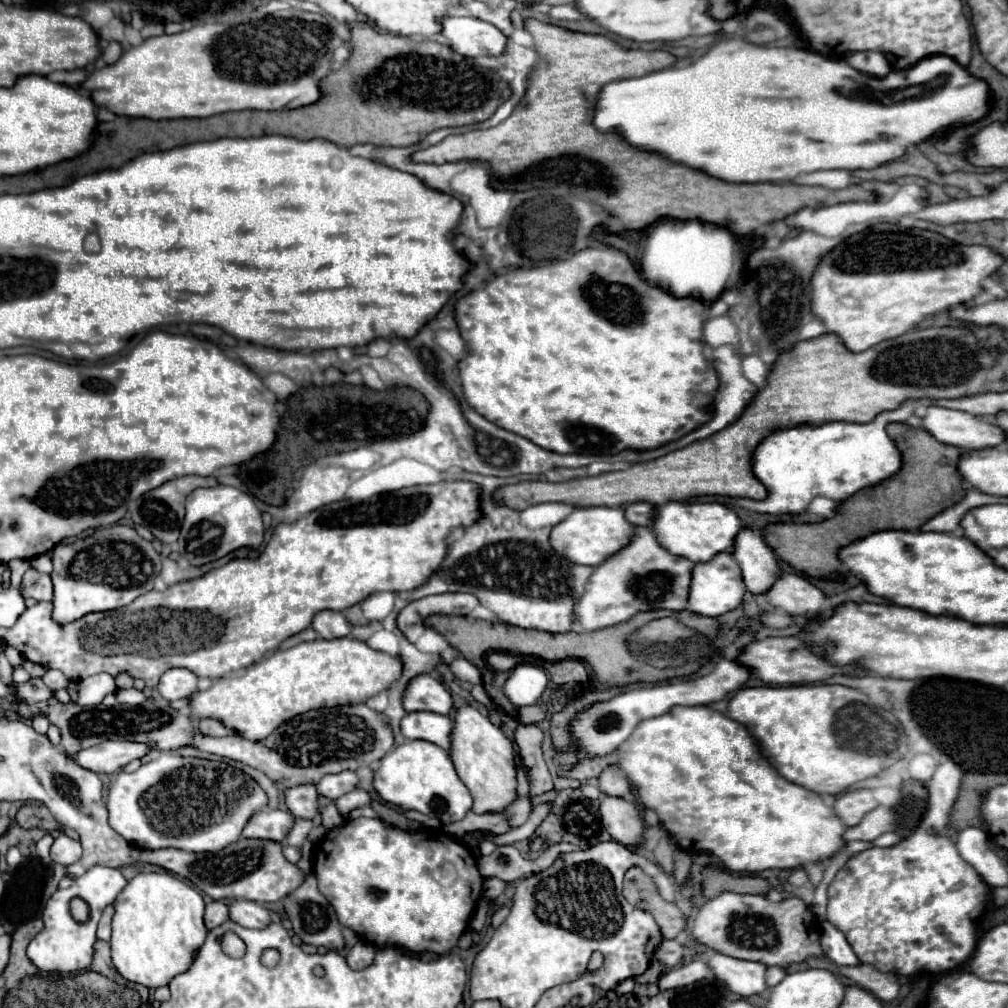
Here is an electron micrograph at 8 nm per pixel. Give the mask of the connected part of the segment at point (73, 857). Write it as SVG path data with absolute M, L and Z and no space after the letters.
M59 833L53 847L51 847L51 861L59 863L59 865L73 865L81 859L83 849L79 841L73 841L71 837L67 837L65 833Z

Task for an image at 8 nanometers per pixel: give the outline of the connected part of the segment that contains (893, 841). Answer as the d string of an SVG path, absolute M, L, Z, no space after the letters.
M883 833L881 837L877 837L871 845L873 847L881 847L881 849L885 849L885 847L893 847L893 845L897 845L901 841L901 837L897 835L897 833Z

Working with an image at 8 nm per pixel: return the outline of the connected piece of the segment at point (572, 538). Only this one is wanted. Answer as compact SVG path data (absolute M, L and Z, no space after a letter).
M587 507L587 509L575 509L571 515L567 515L563 521L559 521L549 535L549 545L553 551L571 563L577 565L599 565L607 555L613 555L631 539L631 523L623 519L623 511L617 507Z

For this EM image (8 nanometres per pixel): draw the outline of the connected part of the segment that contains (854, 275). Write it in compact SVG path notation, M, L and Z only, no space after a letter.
M877 223L863 233L841 241L839 247L831 249L819 261L811 275L811 311L825 325L825 333L837 335L849 351L859 353L875 343L915 329L929 315L945 311L955 303L975 299L981 291L979 281L997 271L999 263L1003 263L1003 259L999 259L995 251L987 251L987 247L963 247L933 231Z

